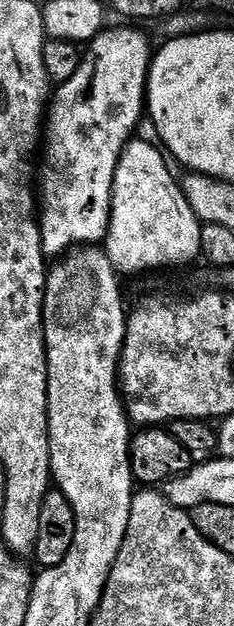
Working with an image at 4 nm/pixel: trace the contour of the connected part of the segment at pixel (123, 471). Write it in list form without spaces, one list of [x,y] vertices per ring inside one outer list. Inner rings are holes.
[[[78,248],[49,267],[46,275],[46,295],[44,296],[44,340],[46,341],[46,359],[48,360],[48,432],[50,433],[50,477],[53,485],[66,497],[66,503],[74,518],[104,518],[104,526],[112,526],[112,532],[127,532],[128,520],[132,512],[132,500],[136,493],[136,483],[130,463],[130,443],[132,424],[122,405],[122,396],[118,385],[118,361],[122,355],[122,345],[126,339],[127,307],[122,307],[122,290],[118,287],[120,275],[108,260],[105,249]]]

